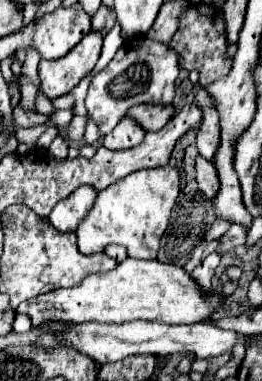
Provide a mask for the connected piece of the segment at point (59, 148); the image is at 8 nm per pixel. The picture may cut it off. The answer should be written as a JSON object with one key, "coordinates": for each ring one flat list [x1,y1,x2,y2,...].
{"coordinates":[[56,137,48,149,56,159,68,159,68,141,64,137]]}

